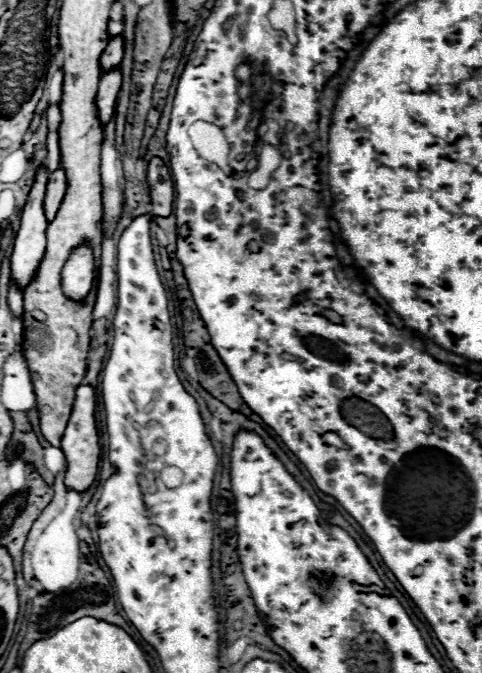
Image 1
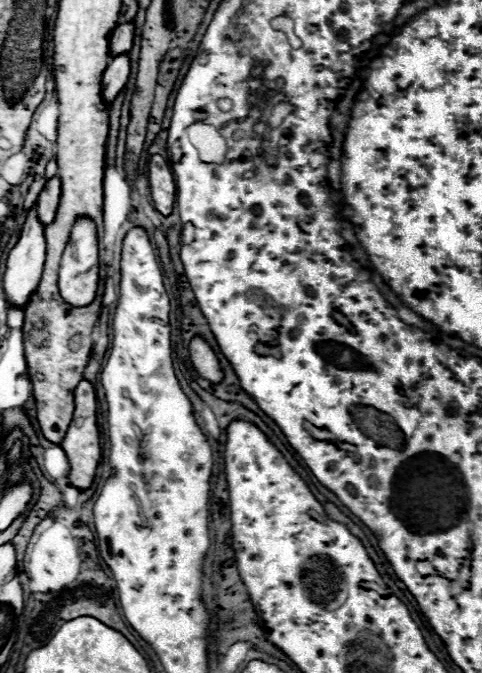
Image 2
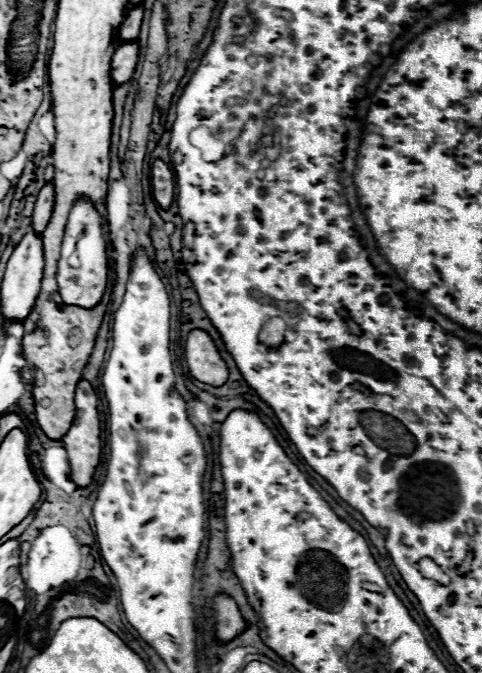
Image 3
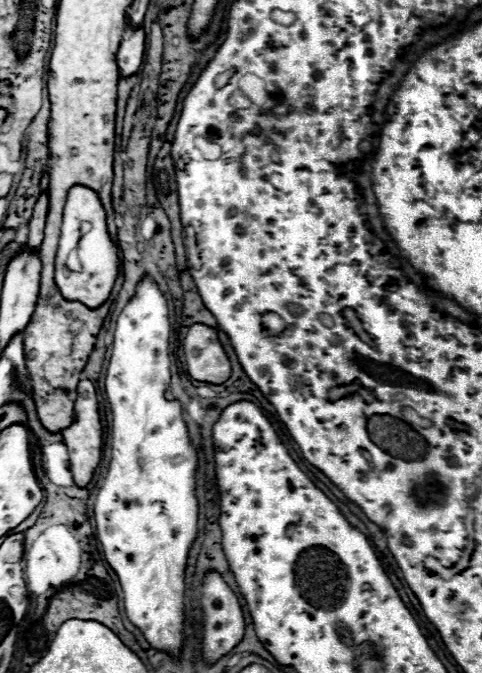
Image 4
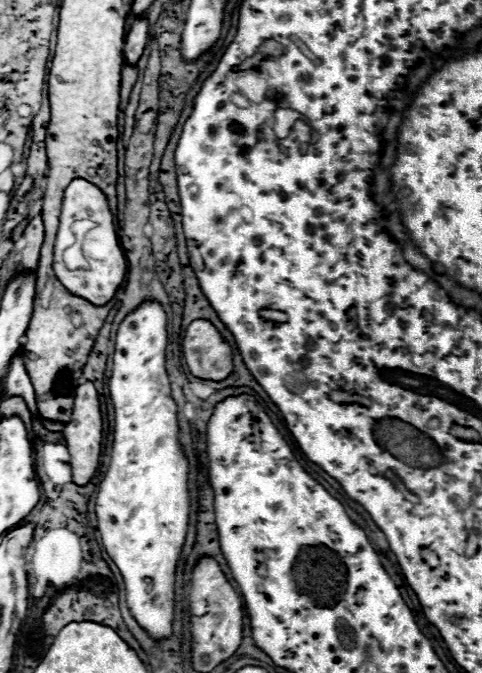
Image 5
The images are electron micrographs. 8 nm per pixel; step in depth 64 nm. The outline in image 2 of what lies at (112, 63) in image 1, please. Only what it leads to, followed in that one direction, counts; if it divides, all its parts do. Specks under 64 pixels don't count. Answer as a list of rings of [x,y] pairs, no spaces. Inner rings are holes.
[[[132,22],[122,24],[122,26],[118,26],[112,32],[112,36],[110,36],[110,50],[108,50],[110,58],[112,56],[120,56],[120,52],[128,52],[132,48],[132,34],[134,34]]]

